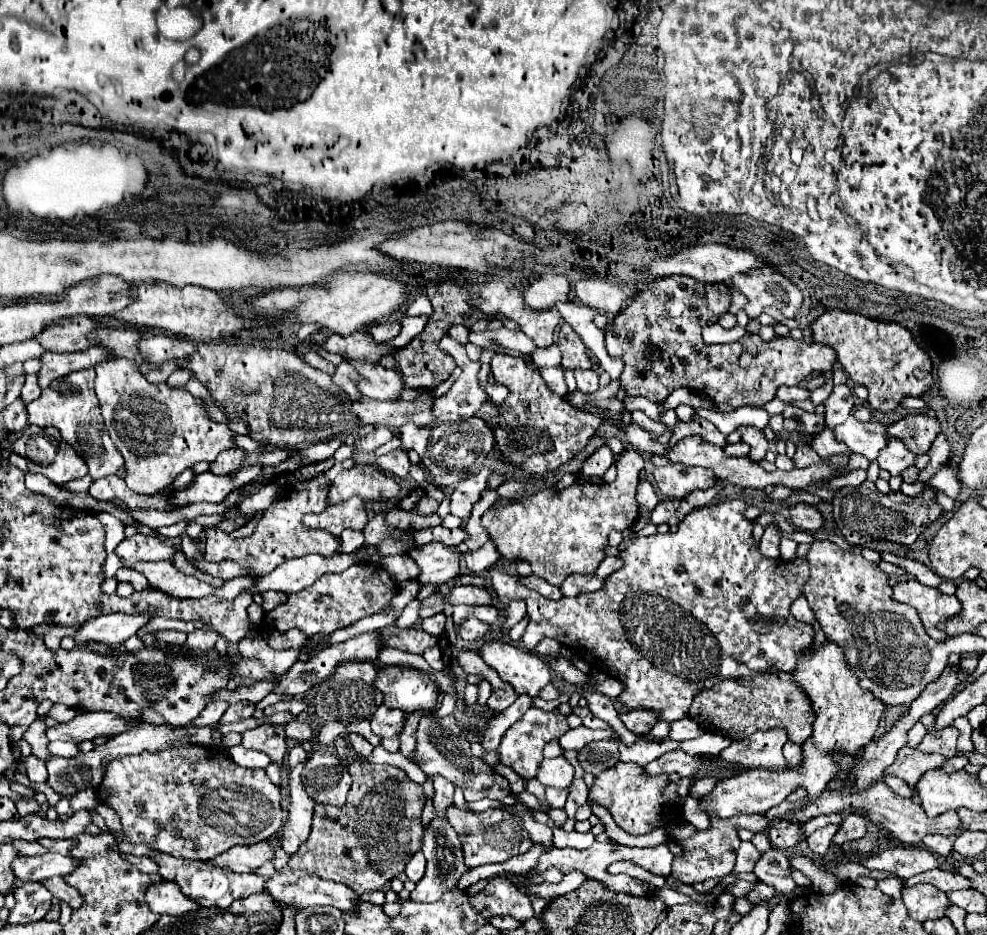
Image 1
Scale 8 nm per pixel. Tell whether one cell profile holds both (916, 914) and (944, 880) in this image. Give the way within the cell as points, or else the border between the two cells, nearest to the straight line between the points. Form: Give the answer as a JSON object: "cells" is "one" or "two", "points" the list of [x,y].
{"cells":"two","points":[[904,885],[913,887],[917,884],[932,884],[941,892],[947,894]]}

